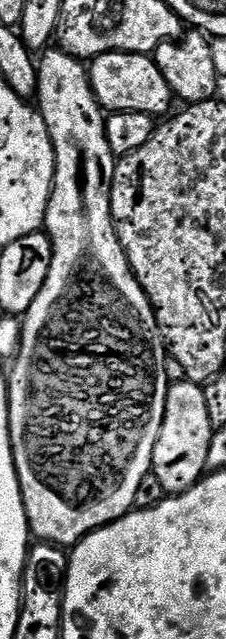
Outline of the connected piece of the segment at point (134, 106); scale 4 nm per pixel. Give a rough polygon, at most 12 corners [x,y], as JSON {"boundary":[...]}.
{"boundary":[[106,52],[89,83],[108,113],[163,118],[171,87],[150,55]]}

